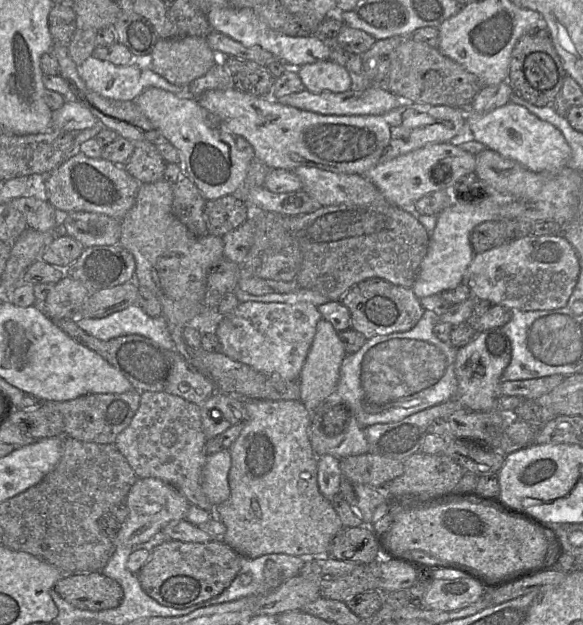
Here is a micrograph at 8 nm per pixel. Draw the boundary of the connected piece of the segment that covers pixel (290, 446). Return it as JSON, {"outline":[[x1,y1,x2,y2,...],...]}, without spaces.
{"outline":[[229,394,229,395,236,395,241,400,244,401,245,407,246,407,246,412,247,412,247,418,243,422,243,425,244,425,243,430,241,431,238,438,235,440,235,442,229,448,229,451,231,454,231,468,230,468,229,475,228,475,228,481,229,481,229,487,230,487,230,497,227,501,221,503,220,505,215,506,215,508,212,511,210,511,211,517,218,518,226,526,226,532,222,537,222,541,224,541,227,545,229,545,231,548,233,548,240,556,245,556,250,559,254,559,259,556,266,555,266,554,272,554,272,553,289,554,289,555,299,556,299,557,303,557,303,558,329,555,328,551,329,551,331,541,335,537,335,535,344,527,344,525,343,525,339,515,337,514,336,510,334,509,333,505,321,493,319,486,318,486,318,466,317,466,317,457,318,456,316,456,316,454,314,452,314,449,313,449,311,441,310,441,310,434,309,434,311,413,300,400,274,401,274,400,264,400,264,399,250,399,250,398,244,397,243,395,239,395,239,394]]}

